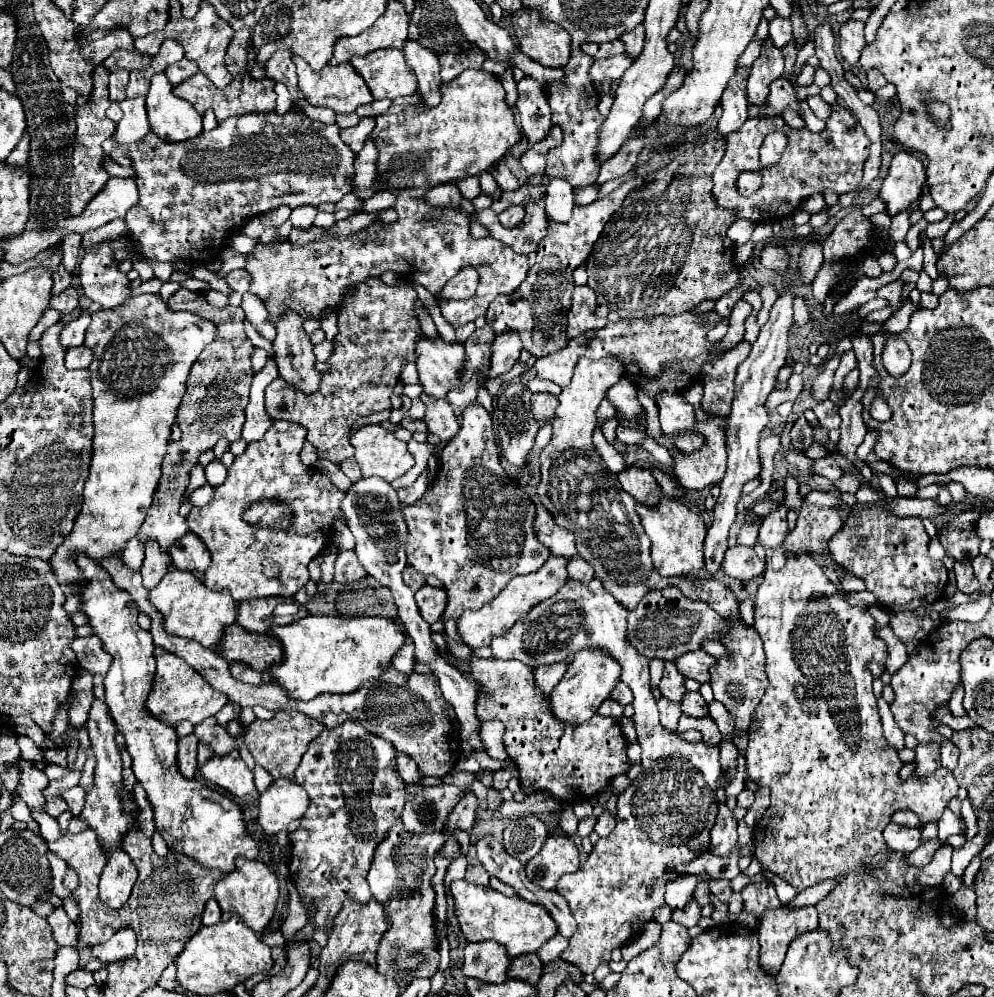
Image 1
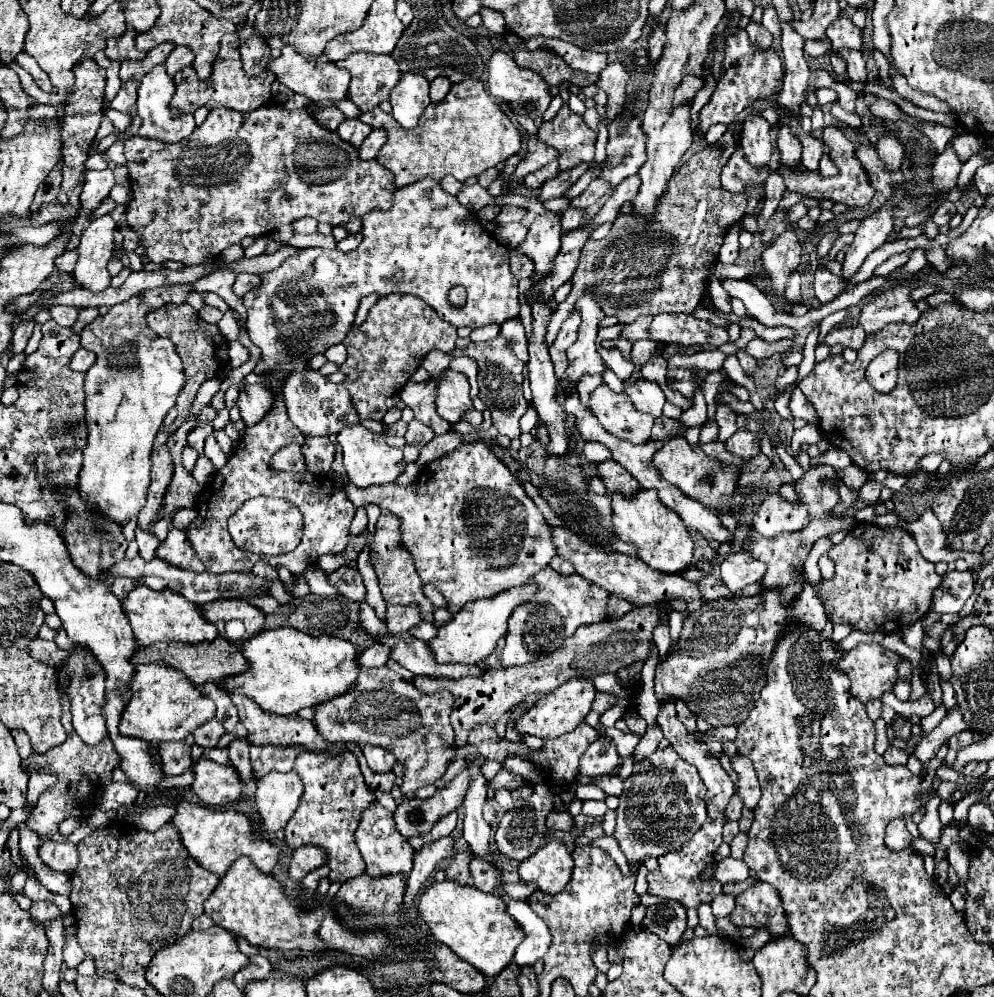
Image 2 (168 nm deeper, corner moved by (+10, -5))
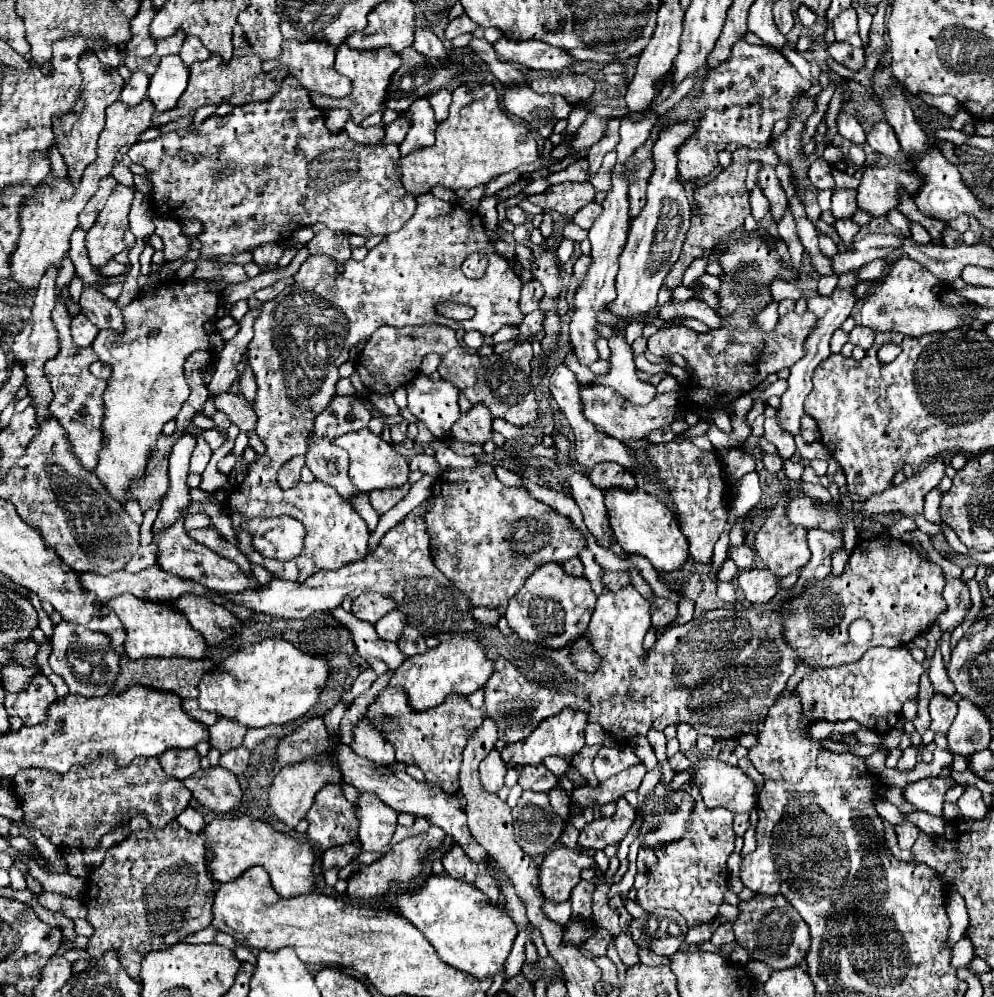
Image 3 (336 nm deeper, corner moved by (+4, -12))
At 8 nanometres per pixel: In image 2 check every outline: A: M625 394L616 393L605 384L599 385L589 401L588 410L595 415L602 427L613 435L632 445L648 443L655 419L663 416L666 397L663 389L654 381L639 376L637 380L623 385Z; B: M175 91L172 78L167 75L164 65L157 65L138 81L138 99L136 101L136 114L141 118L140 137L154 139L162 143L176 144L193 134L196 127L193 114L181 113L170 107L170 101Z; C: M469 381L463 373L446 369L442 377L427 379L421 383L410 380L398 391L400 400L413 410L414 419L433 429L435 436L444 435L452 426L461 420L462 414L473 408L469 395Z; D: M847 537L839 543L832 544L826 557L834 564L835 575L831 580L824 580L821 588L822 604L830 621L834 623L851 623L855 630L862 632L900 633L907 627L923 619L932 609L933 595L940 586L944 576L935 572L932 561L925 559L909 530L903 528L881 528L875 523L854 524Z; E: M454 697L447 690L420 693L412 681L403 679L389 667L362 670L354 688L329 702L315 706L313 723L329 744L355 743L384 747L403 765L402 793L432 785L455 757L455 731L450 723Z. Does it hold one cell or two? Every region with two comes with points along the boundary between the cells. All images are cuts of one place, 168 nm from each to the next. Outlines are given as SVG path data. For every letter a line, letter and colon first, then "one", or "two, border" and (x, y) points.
A: two, border (626, 393), (638, 410), (649, 414), (654, 419)
B: one
C: two, border (435, 379), (433, 405), (435, 410), (452, 425)
D: one
E: one

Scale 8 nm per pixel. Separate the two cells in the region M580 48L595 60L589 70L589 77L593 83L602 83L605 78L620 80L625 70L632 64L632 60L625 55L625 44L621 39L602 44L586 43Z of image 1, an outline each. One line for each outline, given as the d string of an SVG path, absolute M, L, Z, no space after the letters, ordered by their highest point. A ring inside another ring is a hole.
M621 39L604 43L586 43L580 47L582 52L592 56L594 60L606 59L625 53L625 44Z
M625 53L606 59L595 60L589 70L589 77L591 77L593 83L602 83L605 78L612 78L613 81L620 80L625 70L627 70L631 64L632 60L630 60Z

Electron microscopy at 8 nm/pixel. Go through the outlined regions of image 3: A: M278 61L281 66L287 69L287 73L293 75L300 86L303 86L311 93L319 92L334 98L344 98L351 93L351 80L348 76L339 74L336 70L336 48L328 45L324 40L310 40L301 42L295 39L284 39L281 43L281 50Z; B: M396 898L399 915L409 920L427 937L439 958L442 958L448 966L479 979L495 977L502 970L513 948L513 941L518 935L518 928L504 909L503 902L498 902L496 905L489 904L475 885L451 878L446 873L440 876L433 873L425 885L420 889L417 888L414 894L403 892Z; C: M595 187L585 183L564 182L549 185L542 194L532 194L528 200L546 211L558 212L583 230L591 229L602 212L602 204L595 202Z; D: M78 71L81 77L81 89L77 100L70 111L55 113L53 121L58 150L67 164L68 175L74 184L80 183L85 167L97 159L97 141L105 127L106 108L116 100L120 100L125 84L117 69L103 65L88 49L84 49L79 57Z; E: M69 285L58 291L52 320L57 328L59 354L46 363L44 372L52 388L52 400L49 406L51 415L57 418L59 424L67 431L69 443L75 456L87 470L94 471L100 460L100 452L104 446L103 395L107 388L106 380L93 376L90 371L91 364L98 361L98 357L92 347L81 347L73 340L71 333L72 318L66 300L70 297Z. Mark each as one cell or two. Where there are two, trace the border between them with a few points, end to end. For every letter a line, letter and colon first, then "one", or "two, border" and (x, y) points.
A: one
B: one
C: two, border (594, 201), (585, 205), (572, 219)
D: one
E: one

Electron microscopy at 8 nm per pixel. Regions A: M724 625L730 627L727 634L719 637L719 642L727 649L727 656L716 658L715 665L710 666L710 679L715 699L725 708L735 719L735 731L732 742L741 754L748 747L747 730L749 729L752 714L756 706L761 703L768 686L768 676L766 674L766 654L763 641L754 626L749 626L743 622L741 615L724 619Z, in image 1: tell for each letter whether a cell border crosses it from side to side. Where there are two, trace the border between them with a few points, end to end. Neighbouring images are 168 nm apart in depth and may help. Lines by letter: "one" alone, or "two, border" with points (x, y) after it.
A: one

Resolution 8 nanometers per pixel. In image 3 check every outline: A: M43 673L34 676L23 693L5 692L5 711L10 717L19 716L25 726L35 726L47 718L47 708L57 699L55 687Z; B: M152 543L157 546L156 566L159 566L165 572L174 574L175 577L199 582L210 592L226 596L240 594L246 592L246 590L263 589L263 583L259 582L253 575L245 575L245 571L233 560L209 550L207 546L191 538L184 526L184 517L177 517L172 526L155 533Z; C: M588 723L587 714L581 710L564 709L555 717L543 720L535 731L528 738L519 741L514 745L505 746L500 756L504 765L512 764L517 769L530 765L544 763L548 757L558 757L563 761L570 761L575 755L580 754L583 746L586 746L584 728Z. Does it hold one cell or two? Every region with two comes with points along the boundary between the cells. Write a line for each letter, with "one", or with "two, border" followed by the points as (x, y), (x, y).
A: one
B: one
C: one

